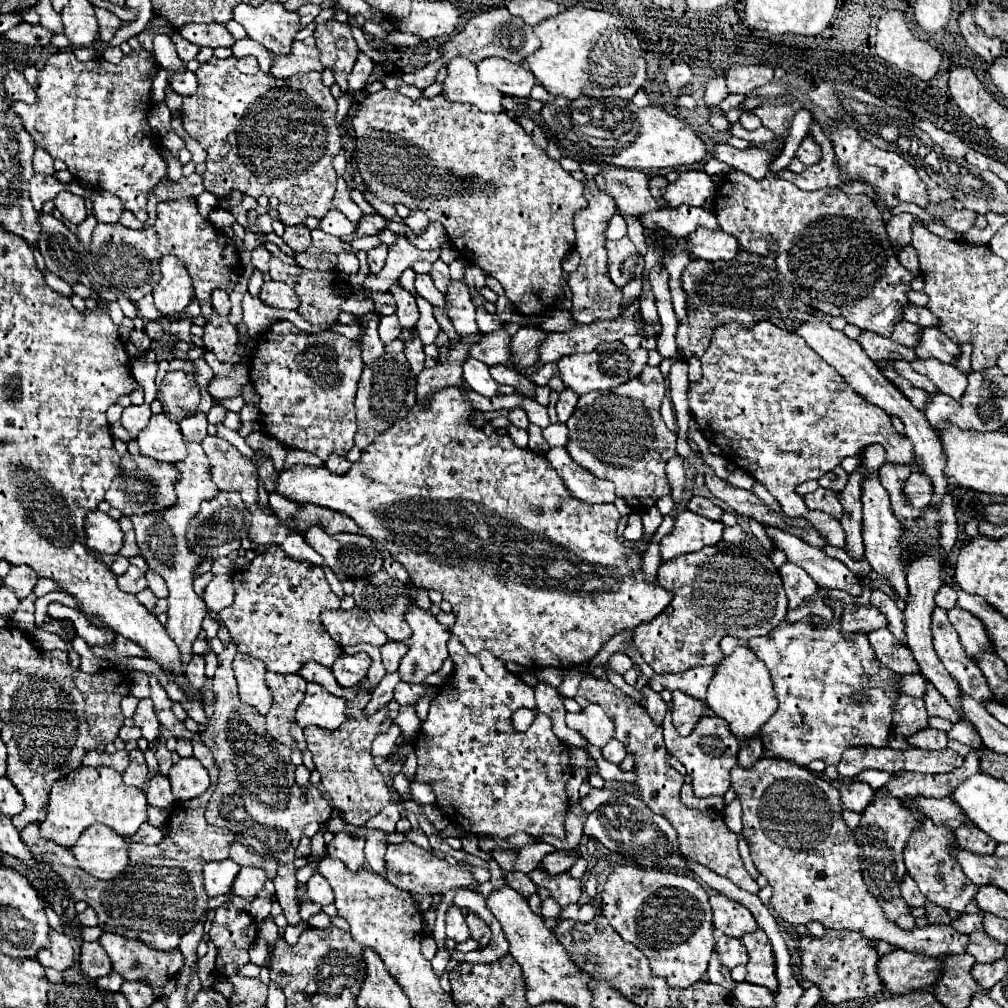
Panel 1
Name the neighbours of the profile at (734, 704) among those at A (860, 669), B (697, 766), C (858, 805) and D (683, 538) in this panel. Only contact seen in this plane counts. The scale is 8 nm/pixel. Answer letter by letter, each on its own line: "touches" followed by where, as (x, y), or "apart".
A: touches (771, 681)
B: touches (728, 727)
C: apart
D: apart

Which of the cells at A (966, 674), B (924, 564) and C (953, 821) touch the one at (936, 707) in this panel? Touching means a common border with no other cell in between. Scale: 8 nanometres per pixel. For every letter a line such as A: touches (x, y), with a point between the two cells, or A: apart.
A: apart
B: touches (943, 696)
C: apart

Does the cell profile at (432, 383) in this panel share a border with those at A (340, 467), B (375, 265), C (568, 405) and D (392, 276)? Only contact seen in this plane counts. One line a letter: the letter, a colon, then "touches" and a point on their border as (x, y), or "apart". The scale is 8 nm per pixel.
A: apart
B: apart
C: apart
D: apart

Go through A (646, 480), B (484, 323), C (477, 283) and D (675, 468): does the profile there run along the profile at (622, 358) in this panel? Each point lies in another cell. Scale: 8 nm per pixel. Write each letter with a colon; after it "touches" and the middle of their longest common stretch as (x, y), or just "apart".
A: touches (616, 385)
B: apart
C: apart
D: apart

